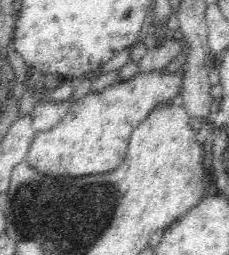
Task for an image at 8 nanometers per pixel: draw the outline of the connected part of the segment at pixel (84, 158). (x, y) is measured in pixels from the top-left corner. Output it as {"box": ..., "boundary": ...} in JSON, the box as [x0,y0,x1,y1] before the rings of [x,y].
{"box":[25,69,182,178],"boundary":[[[181,69],[171,74],[152,70],[115,82],[102,91],[91,91],[74,102],[59,123],[55,123],[47,131],[35,134],[25,161],[38,172],[54,177],[74,178],[113,171],[125,159],[131,132],[145,121],[145,117],[157,103],[169,103],[178,98],[182,85]]]}

